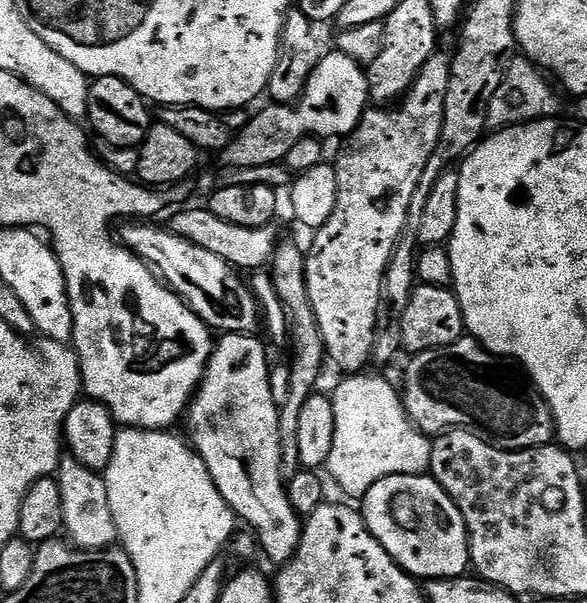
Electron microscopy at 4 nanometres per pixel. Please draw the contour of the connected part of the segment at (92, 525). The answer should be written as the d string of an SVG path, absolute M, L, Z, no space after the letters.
M66 457L58 464L56 478L60 485L60 497L64 501L62 526L69 542L85 551L100 551L115 546L118 539L116 523L109 508L108 485L97 471L85 467L79 459Z

